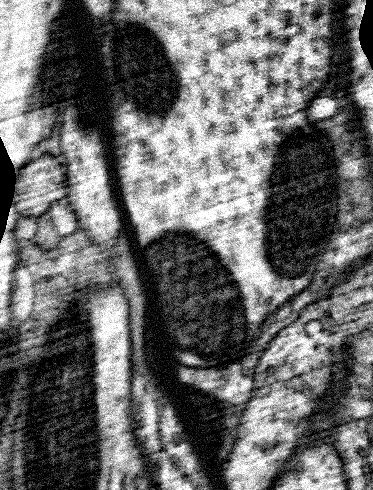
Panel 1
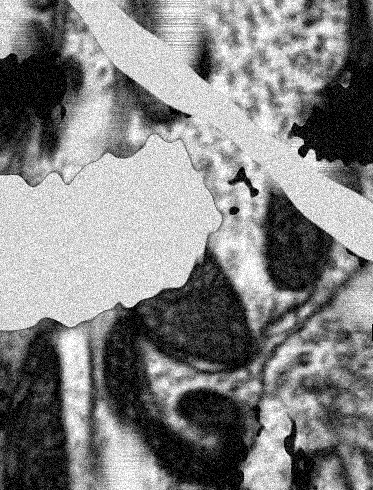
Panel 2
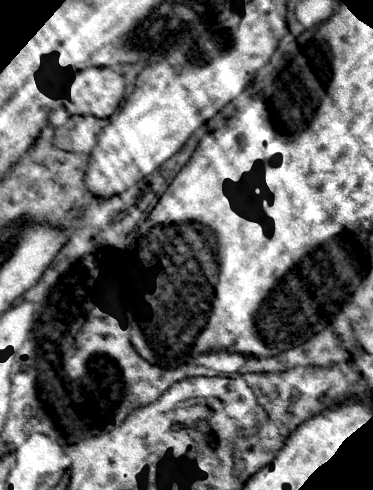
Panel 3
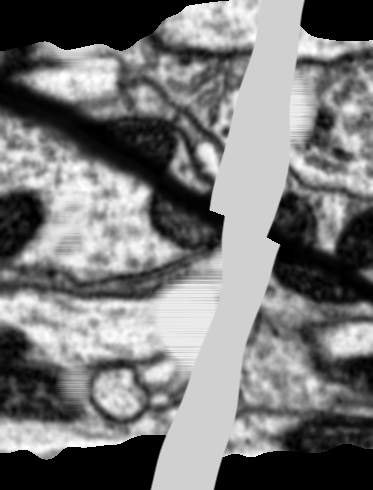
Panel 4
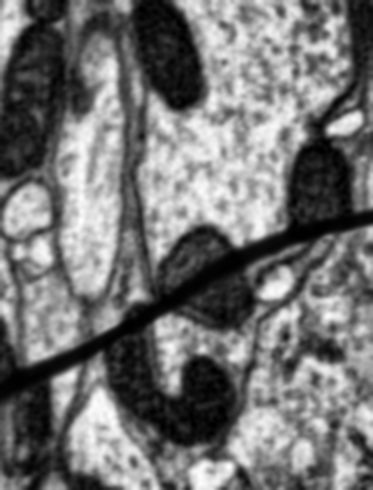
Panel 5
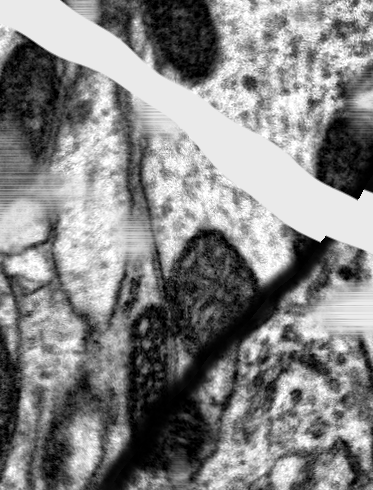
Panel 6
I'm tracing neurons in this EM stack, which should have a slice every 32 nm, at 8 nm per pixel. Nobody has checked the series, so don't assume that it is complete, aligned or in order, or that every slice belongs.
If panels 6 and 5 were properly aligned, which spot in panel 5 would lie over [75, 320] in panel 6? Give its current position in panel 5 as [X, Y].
[73, 310]

